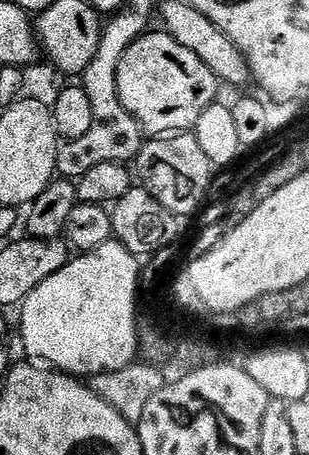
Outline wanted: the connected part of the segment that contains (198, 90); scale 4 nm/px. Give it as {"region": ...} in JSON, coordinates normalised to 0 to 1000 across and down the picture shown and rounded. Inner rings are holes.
{"region":[[[537,70],[492,73],[466,73],[456,84],[434,88],[434,97],[421,97],[421,105],[408,105],[382,141],[382,211],[408,246],[421,246],[434,264],[447,264],[469,297],[553,299],[573,290],[618,288],[641,255],[654,255],[654,246],[667,246],[667,237],[680,237],[680,229],[702,222],[709,207],[699,204],[718,196],[718,182],[693,167],[693,158],[680,158],[680,149],[667,149],[667,141],[654,141],[654,132],[641,132],[641,123],[628,123],[628,114],[589,105],[576,88],[563,88]]]}

